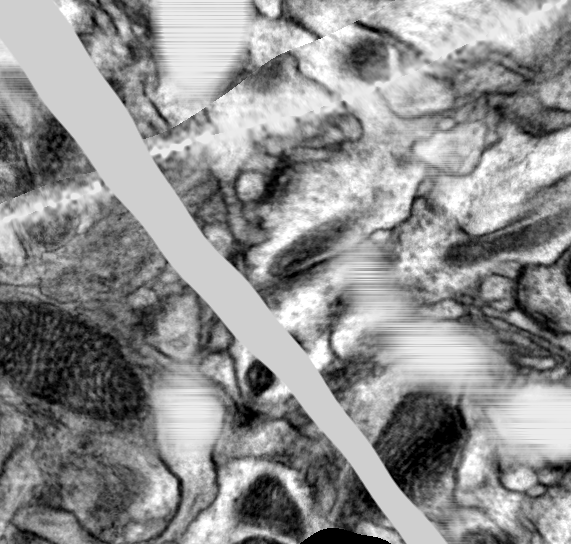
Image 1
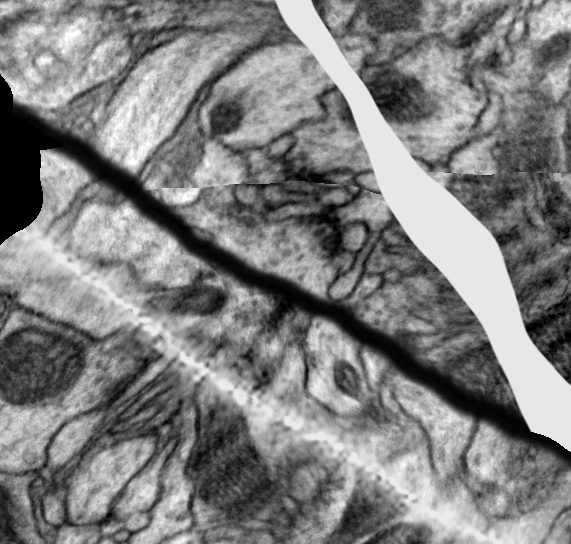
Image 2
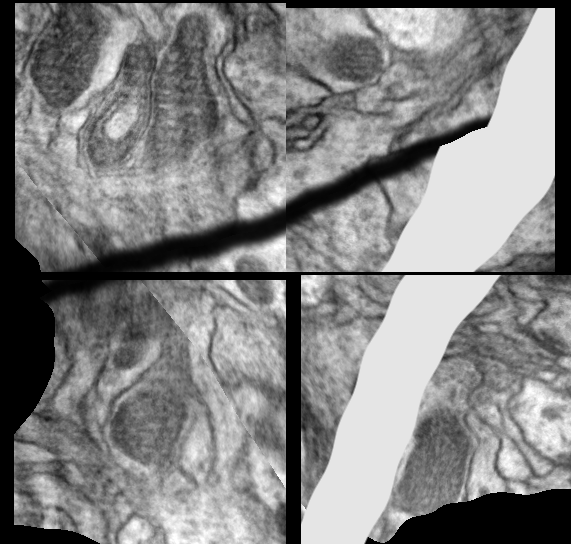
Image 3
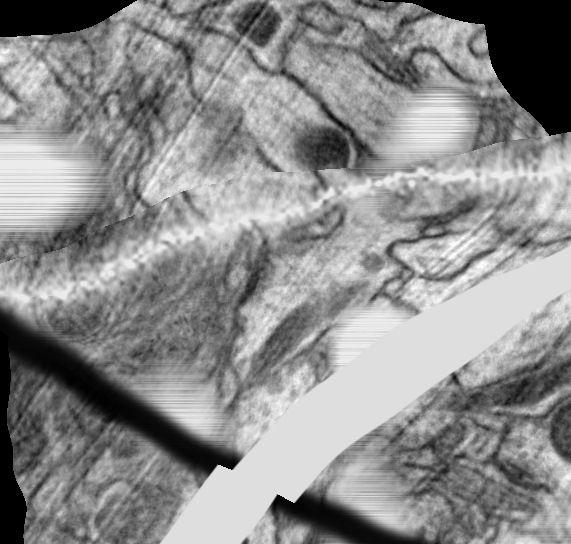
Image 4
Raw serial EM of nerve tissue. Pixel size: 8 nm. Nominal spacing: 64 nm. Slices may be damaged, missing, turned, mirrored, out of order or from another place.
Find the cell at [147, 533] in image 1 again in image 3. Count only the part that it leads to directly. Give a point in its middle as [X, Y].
[174, 485]

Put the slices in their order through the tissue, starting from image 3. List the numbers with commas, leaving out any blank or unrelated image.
3, 4, 1, 2

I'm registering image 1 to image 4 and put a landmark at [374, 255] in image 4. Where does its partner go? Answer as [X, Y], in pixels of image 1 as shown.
[402, 155]

